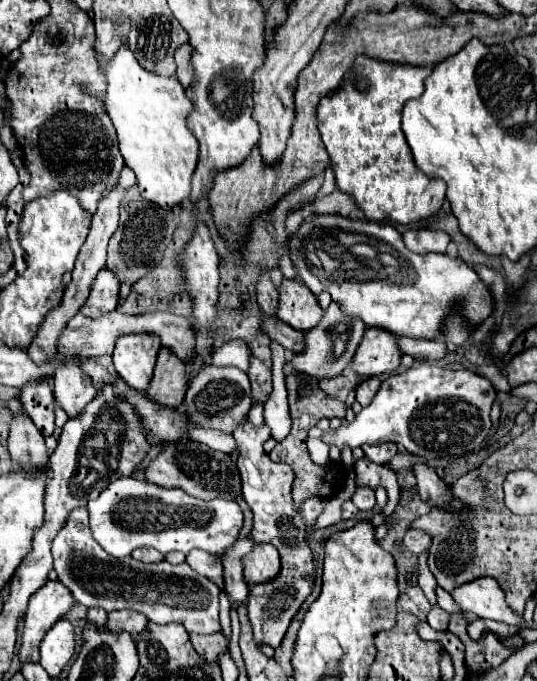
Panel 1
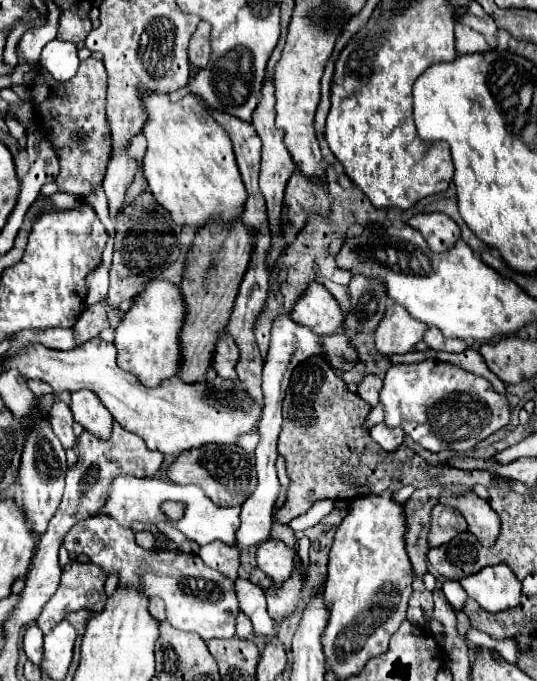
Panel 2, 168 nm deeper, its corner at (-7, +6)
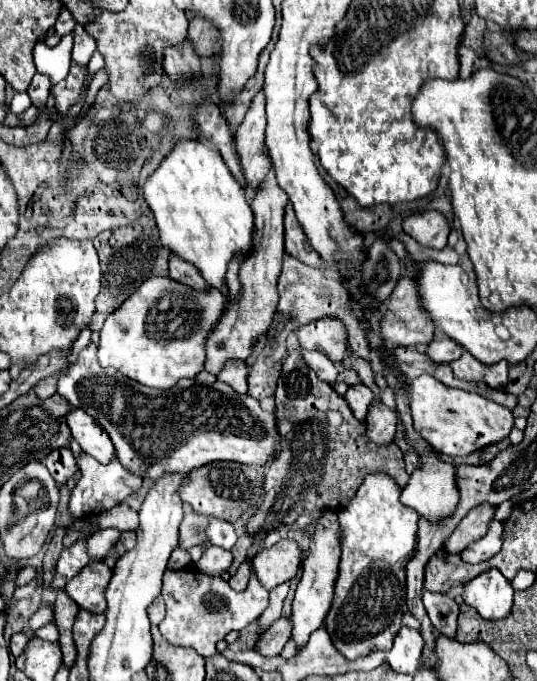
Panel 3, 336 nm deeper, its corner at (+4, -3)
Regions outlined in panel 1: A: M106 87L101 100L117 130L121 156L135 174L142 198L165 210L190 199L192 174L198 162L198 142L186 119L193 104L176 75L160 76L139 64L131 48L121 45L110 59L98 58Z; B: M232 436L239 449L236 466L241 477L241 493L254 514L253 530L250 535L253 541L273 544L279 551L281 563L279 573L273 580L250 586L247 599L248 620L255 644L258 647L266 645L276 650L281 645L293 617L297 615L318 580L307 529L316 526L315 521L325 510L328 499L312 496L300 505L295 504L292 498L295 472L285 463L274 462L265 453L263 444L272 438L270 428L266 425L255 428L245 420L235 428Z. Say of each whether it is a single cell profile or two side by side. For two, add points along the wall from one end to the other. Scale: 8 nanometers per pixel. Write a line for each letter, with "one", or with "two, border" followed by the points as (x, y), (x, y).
A: one
B: one

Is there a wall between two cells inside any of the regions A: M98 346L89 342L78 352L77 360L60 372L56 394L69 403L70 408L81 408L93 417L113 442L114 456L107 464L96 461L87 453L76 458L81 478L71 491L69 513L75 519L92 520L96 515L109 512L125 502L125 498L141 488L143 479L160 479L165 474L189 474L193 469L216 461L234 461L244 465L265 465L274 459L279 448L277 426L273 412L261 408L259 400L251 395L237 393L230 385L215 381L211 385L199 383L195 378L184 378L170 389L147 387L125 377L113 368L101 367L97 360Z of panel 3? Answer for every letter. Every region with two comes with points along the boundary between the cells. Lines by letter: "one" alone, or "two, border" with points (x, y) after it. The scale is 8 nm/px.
A: two, border (116, 455), (116, 458), (130, 471), (143, 478)

